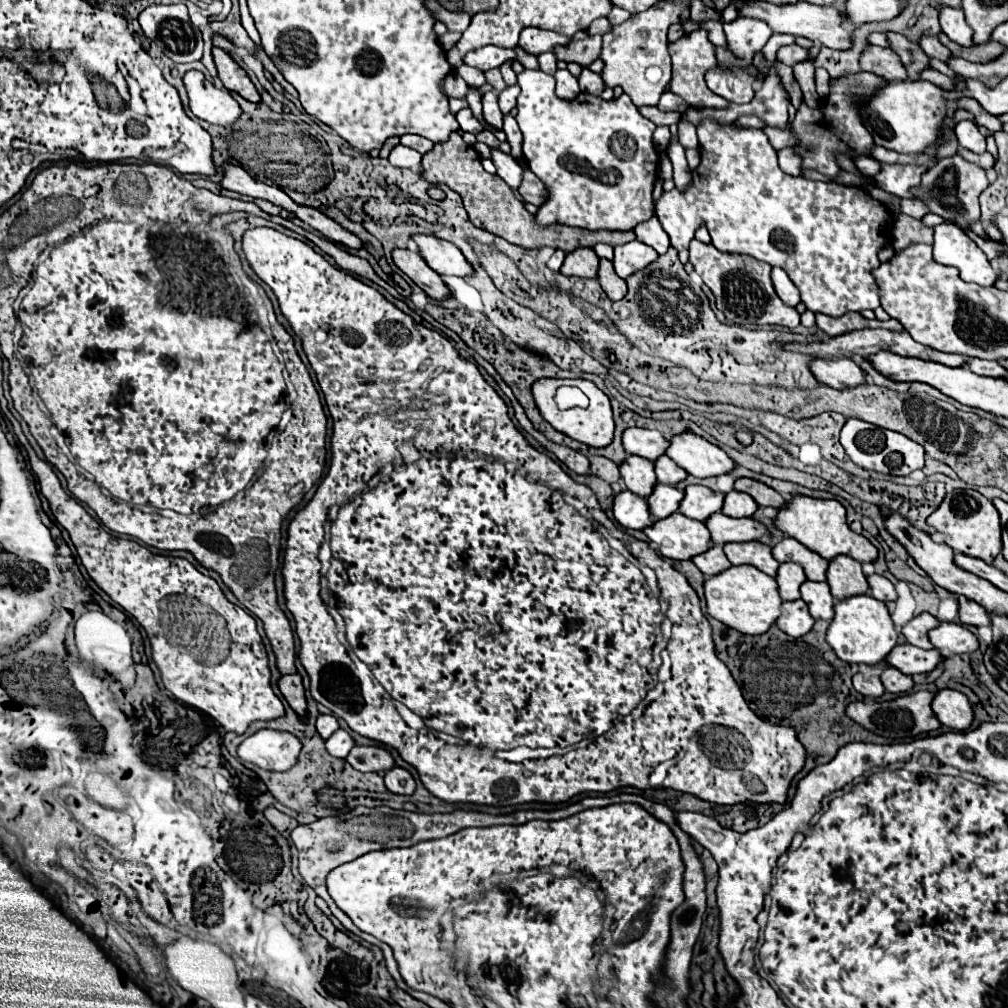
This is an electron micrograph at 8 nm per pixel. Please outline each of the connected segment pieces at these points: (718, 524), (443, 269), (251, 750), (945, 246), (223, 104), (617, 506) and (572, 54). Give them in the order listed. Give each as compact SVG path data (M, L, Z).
M714 512L704 524L710 530L712 544L718 544L718 546L726 542L762 540L762 536L768 534L768 530L752 518L730 518L722 512Z
M424 234L414 236L414 240L426 264L438 274L450 274L450 276L462 276L462 278L474 274L474 266L464 258L462 250L452 242L436 236L424 236Z
M258 730L238 746L238 758L270 772L290 770L302 750L294 734L278 730Z
M944 222L934 228L934 260L958 268L960 278L980 286L996 282L996 270L976 242L956 224Z
M190 70L184 74L184 86L190 98L190 110L196 118L218 126L232 126L240 116L242 108L226 88L216 88L204 78L202 72Z
M622 490L620 494L616 494L612 508L614 508L616 522L622 524L624 528L644 530L646 526L650 526L654 522L646 500L630 490Z
M590 36L580 42L570 42L566 46L556 46L554 54L564 62L578 62L580 66L590 66L602 50L602 36Z

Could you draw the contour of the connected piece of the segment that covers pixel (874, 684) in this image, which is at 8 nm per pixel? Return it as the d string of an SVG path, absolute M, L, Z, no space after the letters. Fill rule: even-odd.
M858 672L858 674L854 674L852 682L854 682L854 688L864 696L878 698L884 694L884 686L880 682L880 676L864 676L862 672Z

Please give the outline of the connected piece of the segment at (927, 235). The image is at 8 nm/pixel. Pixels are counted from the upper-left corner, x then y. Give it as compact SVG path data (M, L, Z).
M898 214L894 228L892 228L892 246L894 252L902 252L904 248L908 248L910 244L932 244L932 228L924 226L920 220L906 216L906 214Z

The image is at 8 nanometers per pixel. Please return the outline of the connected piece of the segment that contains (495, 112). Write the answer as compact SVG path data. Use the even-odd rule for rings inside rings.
M484 92L482 94L482 104L484 104L484 120L492 124L494 128L502 128L502 112L498 108L498 98L496 92Z

